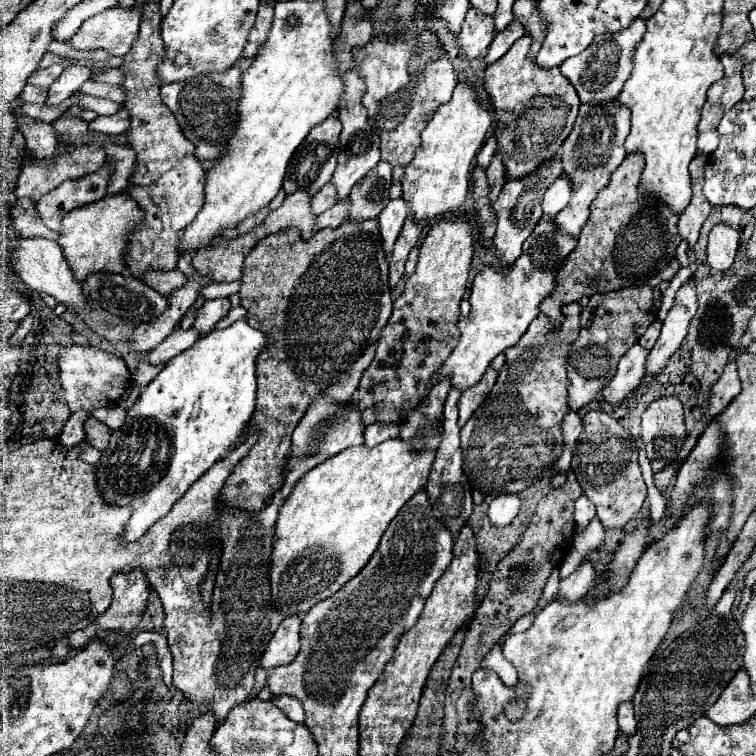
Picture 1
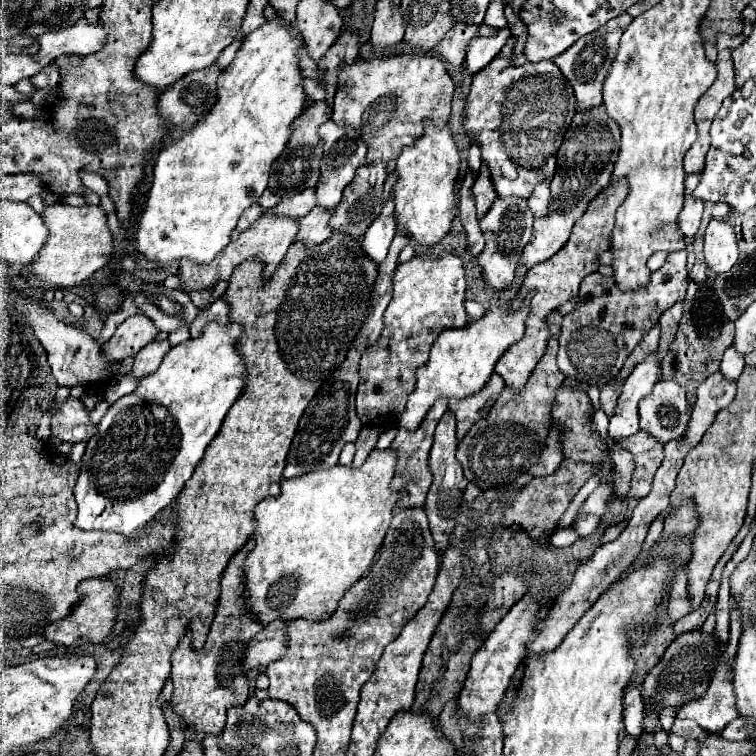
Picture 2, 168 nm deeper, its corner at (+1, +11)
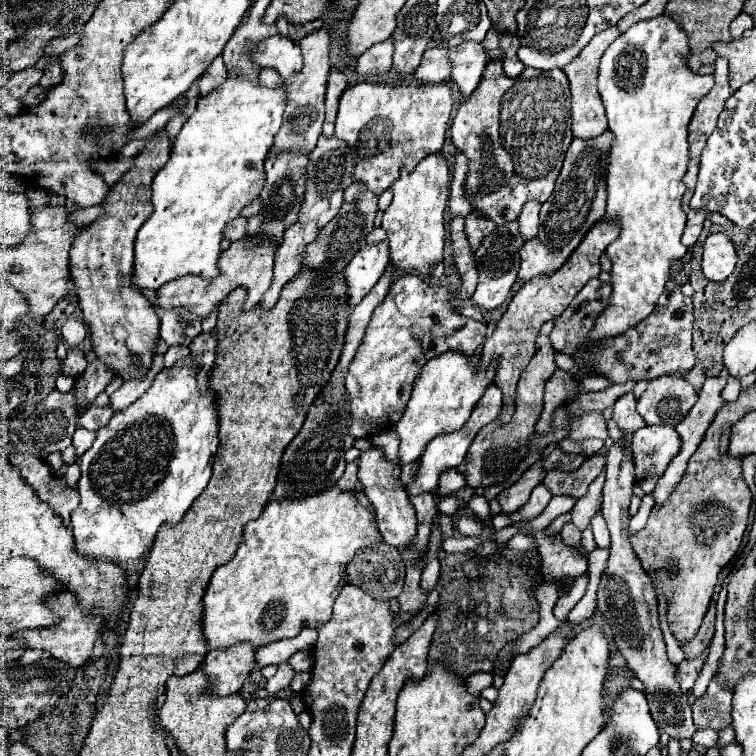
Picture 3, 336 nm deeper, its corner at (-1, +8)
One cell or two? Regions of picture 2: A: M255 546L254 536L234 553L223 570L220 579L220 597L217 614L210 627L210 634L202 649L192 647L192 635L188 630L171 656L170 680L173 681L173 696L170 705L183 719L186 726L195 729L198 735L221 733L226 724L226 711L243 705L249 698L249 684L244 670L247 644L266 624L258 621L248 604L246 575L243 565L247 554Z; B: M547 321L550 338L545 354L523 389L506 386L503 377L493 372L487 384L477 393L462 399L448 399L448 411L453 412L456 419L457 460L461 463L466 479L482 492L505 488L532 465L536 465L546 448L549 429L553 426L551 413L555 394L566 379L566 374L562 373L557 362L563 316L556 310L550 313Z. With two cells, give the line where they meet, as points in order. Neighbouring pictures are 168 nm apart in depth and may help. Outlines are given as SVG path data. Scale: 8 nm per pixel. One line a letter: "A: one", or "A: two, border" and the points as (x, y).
A: one
B: two, border (506, 386), (499, 393), (485, 415), (477, 420), (458, 440)

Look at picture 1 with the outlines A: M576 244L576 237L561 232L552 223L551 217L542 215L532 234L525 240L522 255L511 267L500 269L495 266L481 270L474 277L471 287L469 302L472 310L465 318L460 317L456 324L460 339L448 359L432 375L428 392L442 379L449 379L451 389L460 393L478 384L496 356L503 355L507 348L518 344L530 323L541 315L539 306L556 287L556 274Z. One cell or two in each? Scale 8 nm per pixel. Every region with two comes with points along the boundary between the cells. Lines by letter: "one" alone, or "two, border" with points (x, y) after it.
A: one

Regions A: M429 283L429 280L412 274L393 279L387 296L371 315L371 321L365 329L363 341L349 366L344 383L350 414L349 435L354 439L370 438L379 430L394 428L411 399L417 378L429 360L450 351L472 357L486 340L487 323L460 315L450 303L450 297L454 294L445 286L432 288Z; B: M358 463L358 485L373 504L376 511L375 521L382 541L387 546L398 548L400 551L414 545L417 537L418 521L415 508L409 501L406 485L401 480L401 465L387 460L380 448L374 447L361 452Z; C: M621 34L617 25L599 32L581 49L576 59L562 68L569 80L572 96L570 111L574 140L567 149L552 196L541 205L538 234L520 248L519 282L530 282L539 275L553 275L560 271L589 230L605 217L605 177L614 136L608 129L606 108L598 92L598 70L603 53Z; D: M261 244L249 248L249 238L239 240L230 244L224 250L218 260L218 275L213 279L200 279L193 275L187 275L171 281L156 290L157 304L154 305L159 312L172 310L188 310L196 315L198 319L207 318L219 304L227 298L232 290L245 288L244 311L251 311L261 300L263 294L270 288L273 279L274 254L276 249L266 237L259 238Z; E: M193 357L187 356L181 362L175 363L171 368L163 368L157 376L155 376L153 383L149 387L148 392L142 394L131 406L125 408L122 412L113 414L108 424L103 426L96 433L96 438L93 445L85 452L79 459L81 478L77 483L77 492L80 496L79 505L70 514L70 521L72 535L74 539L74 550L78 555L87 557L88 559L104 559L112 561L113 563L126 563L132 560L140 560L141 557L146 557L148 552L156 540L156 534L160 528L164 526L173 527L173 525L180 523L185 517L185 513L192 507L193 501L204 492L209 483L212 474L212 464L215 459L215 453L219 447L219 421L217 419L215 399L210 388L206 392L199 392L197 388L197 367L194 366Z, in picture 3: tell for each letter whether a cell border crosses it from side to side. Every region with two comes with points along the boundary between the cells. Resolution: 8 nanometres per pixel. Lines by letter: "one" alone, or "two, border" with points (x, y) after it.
A: one
B: one
C: two, border (607, 130), (588, 139), (574, 138)
D: one
E: one

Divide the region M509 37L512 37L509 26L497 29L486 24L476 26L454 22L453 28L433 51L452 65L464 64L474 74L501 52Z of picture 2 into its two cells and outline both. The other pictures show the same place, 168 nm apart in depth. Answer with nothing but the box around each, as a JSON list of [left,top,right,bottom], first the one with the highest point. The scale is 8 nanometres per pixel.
[[433,22,479,65],[464,24,512,74]]

